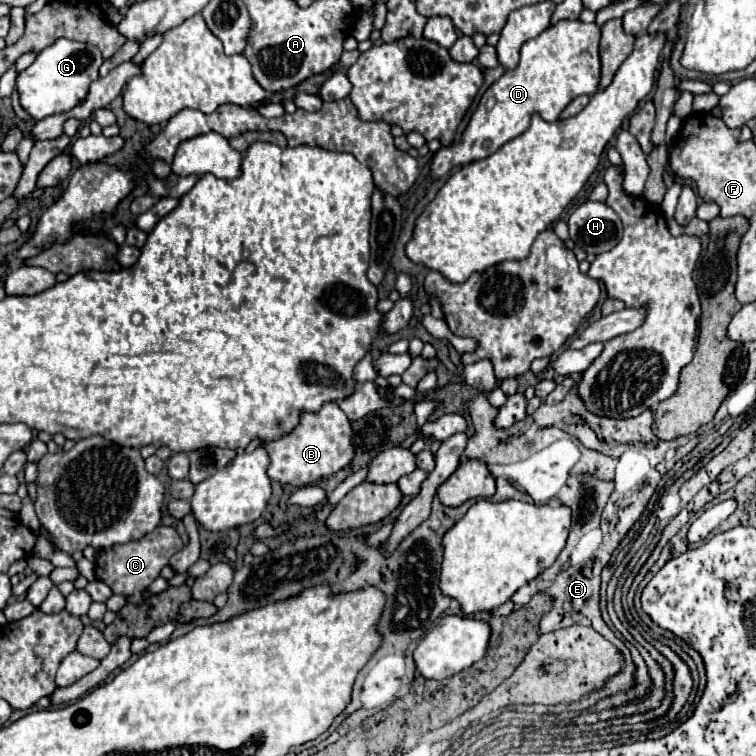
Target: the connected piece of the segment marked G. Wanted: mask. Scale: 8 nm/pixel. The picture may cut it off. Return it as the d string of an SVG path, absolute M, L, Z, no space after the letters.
M57 39L53 45L49 45L37 55L31 67L19 73L17 89L21 105L37 121L51 115L67 113L87 97L91 81L99 79L101 65L103 65L103 55L95 45L71 39Z

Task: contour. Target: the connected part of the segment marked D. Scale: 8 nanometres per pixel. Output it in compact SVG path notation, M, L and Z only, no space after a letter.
M579 19L559 21L545 29L539 37L527 41L521 47L519 65L511 71L505 71L503 77L483 93L479 107L461 137L461 143L443 147L435 153L431 163L431 179L441 179L453 169L453 165L489 157L507 141L519 137L529 127L533 113L539 113L545 121L557 121L569 101L583 93L593 95L599 89L601 79L599 41L601 27L597 23L583 23Z

